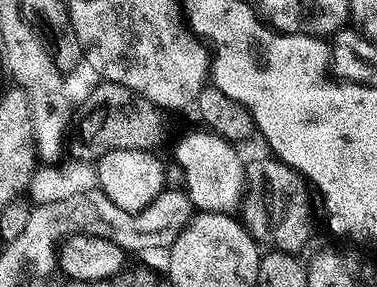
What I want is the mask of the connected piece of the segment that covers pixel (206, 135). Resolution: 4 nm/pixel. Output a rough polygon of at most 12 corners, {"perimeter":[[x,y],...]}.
{"perimeter":[[189,132],[173,148],[194,209],[236,213],[246,161],[226,137]]}

